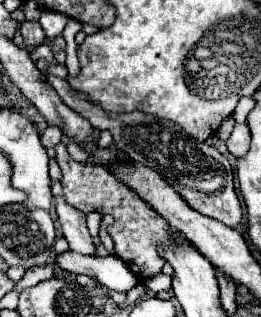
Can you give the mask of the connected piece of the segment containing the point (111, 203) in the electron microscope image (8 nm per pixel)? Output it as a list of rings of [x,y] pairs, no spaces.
[[[59,143],[55,147],[55,151],[57,151],[59,167],[63,171],[61,185],[65,191],[65,201],[85,215],[95,211],[97,207],[103,209],[101,211],[103,215],[113,215],[115,221],[107,227],[107,233],[111,235],[111,239],[115,243],[115,255],[127,263],[127,267],[133,271],[133,275],[139,281],[145,281],[145,279],[161,273],[165,259],[159,255],[157,247],[159,245],[163,245],[163,247],[171,245],[169,223],[161,215],[157,215],[143,199],[139,199],[129,187],[115,181],[113,173],[109,169],[105,169],[105,165],[73,161],[63,143]]]

